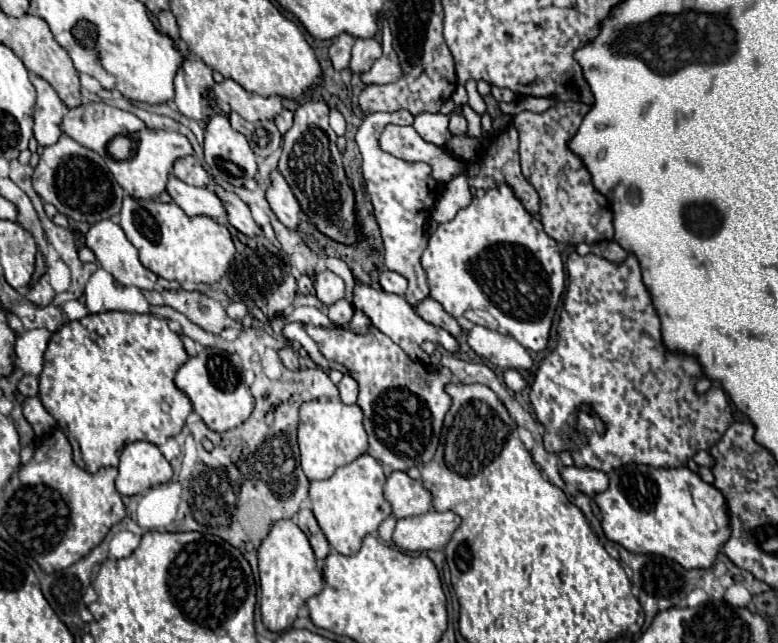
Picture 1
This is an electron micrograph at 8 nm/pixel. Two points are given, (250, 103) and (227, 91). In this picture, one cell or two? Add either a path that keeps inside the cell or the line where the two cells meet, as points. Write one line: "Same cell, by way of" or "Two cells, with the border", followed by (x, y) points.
Same cell, by way of (239, 95)

